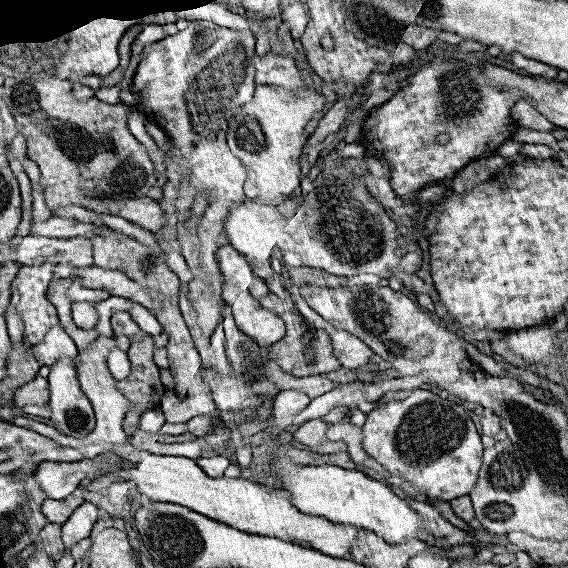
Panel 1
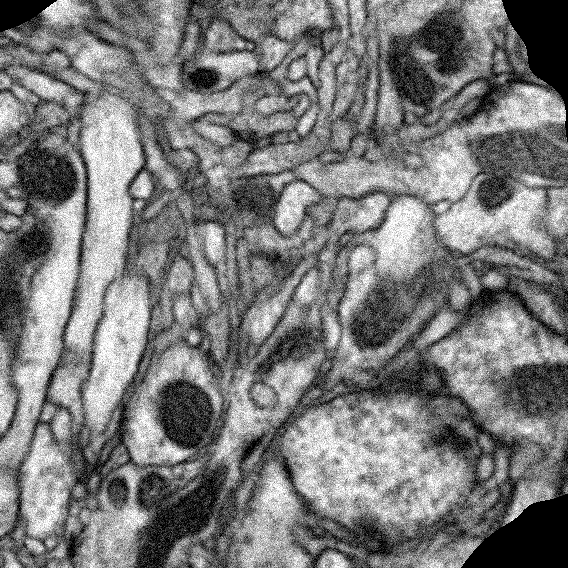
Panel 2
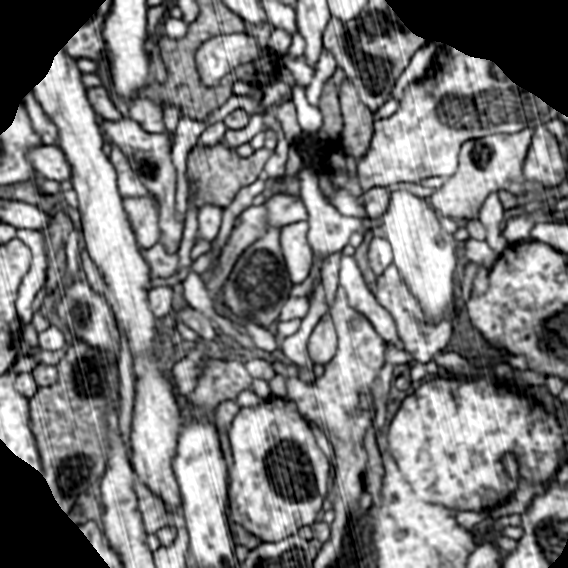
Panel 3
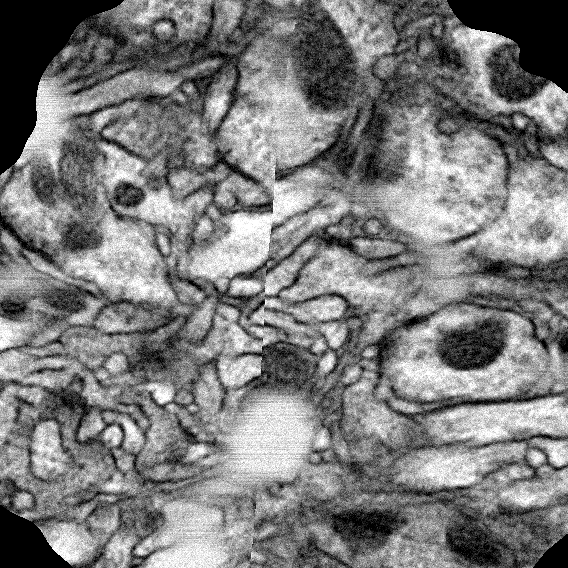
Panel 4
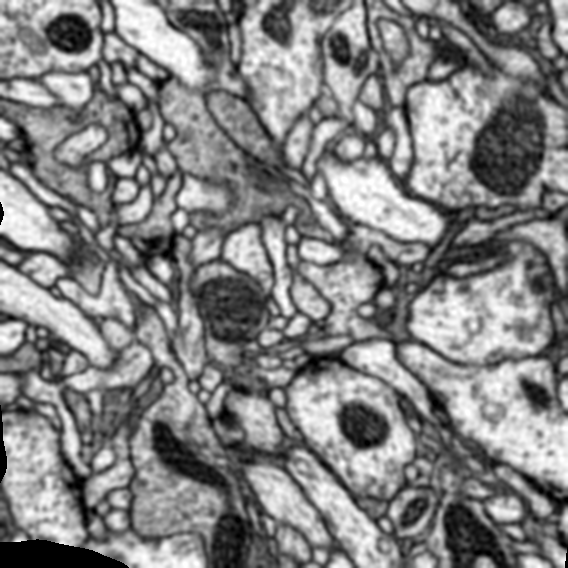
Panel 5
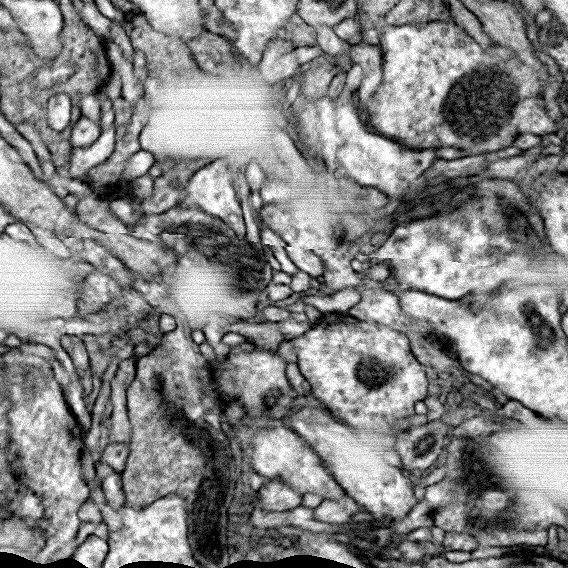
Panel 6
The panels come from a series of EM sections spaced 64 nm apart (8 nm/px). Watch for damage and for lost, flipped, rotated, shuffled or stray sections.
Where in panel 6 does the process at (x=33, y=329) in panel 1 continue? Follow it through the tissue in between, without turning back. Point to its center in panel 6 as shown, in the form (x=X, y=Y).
(x=46, y=78)

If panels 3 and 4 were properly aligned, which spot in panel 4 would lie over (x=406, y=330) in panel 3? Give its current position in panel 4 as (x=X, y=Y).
(x=317, y=225)

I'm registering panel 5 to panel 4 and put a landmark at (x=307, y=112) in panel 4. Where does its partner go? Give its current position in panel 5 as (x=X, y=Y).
(x=466, y=164)

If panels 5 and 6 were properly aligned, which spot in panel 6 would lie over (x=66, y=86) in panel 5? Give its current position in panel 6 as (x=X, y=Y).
(x=36, y=14)

